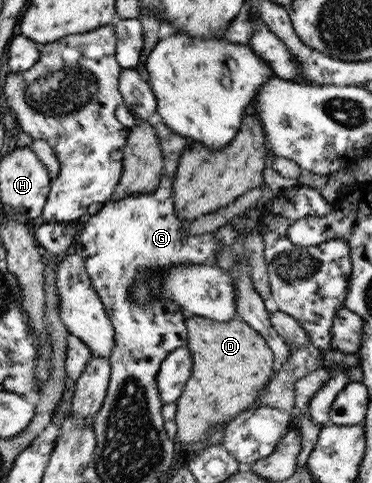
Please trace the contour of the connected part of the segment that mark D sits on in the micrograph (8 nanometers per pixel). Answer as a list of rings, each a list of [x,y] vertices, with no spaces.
[[[188,314],[184,322],[188,331],[186,346],[193,358],[193,369],[184,385],[185,391],[176,401],[176,437],[183,443],[197,443],[206,438],[213,426],[229,423],[255,403],[258,393],[269,383],[278,367],[266,339],[246,321],[236,318],[220,322]]]

